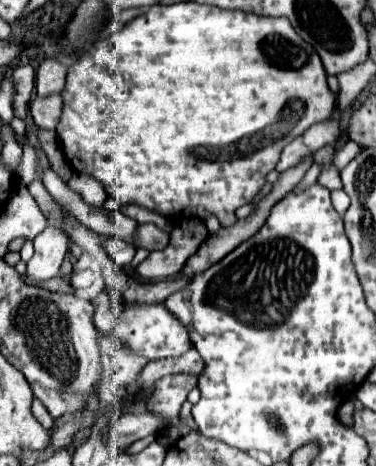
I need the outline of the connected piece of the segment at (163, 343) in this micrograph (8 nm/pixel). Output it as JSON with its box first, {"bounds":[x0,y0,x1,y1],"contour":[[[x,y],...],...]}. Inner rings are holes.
{"bounds":[119,304,193,360],"contour":[[[155,304],[155,306],[139,306],[139,308],[129,308],[119,316],[119,346],[127,344],[133,352],[139,356],[145,356],[147,360],[159,360],[159,358],[173,358],[181,356],[187,350],[193,348],[189,330],[167,310],[165,304]]]}

